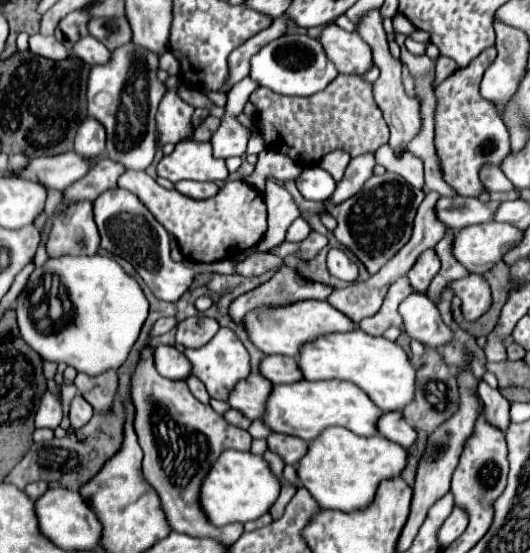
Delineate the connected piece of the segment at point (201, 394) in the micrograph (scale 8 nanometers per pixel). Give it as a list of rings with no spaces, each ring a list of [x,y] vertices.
[[[190,374],[188,376],[188,380],[186,380],[186,384],[188,384],[188,388],[190,388],[190,392],[200,400],[200,402],[204,402],[204,404],[208,404],[208,400],[210,400],[210,396],[208,396],[208,392],[206,392],[206,386],[198,380],[198,378],[194,378],[194,374]]]

